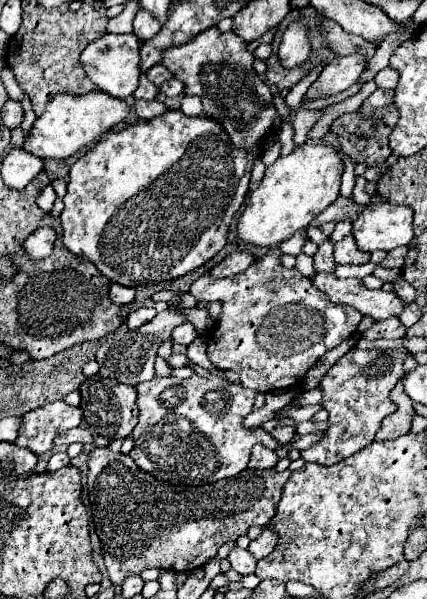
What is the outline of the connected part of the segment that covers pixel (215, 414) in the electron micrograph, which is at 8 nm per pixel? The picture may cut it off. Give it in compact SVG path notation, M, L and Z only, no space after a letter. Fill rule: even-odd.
M213 371L209 379L193 375L189 379L177 377L153 377L151 381L139 383L137 387L137 407L139 407L139 423L133 429L135 447L131 449L131 459L139 469L151 473L173 485L205 485L215 483L225 477L233 477L247 469L251 447L257 443L267 445L269 449L277 447L277 441L265 429L247 429L241 427L241 419L251 413L255 391L245 389L243 385L227 383L221 373Z

